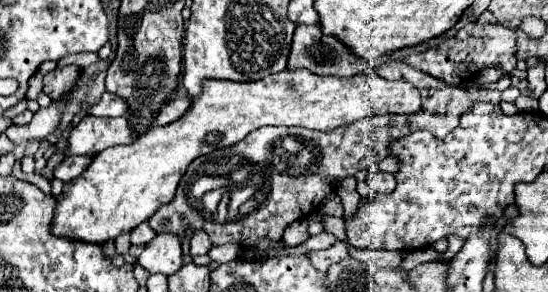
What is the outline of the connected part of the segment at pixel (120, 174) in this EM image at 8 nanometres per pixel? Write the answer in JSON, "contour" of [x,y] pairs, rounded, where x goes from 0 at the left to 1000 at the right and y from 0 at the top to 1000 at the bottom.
{"contour":[[[516,240],[495,253],[469,281],[422,281],[422,274],[374,274],[367,322],[349,336],[345,377],[323,411],[305,432],[283,425],[268,459],[250,466],[232,500],[210,500],[181,521],[170,555],[159,568],[155,596],[137,610],[137,623],[119,630],[111,671],[104,671],[100,712],[100,795],[144,815],[151,829],[188,836],[203,815],[214,815],[217,795],[235,795],[261,753],[272,753],[290,705],[312,692],[319,671],[319,644],[338,596],[341,568],[389,514],[432,493],[454,452],[476,432],[549,432],[568,445],[608,445],[626,425],[641,425],[655,404],[670,404],[681,390],[750,390],[761,384],[768,363],[765,308],[746,281],[714,281],[695,267],[684,247],[648,253],[641,267],[615,267],[615,260],[578,260],[564,240]]]}

